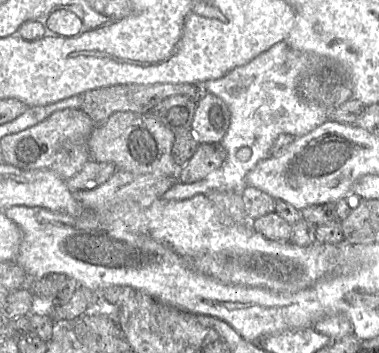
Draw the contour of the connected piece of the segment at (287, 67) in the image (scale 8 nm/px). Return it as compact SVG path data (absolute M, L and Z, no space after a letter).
M286 41L276 43L248 63L233 68L220 78L195 85L221 98L230 111L229 128L220 141L227 152L227 157L220 168L212 171L203 180L192 184L176 181L161 197L165 200L180 201L214 191L242 193L247 186L246 175L260 161L270 156L270 149L280 134L299 138L328 121L337 107L353 98L349 80L338 63L321 55L294 50Z

